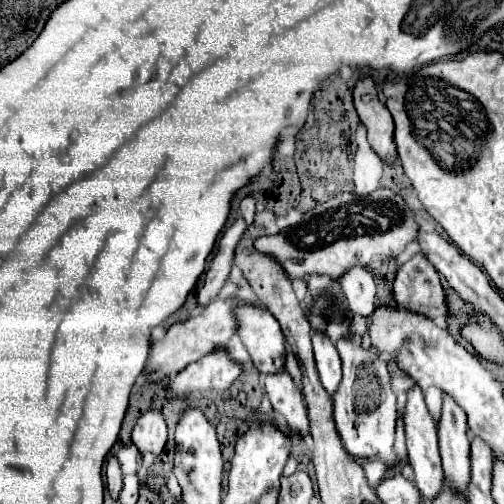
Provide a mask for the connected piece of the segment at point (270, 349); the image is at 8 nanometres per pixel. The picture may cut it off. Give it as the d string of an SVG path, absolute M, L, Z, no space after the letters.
M240 307L238 309L238 321L242 327L238 327L238 337L246 345L256 369L264 375L276 375L286 367L286 347L284 347L284 335L278 327L278 321L270 315L270 311L256 311L256 307Z

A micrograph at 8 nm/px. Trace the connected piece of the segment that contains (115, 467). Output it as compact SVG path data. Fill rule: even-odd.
M114 455L108 459L108 465L106 465L106 487L110 497L118 501L118 495L122 491L122 473L120 473L120 463Z

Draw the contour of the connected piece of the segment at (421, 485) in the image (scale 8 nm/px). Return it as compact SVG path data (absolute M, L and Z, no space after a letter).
M414 385L408 395L406 395L406 407L404 407L404 425L406 425L406 447L408 447L408 461L414 471L414 481L420 493L426 499L432 499L442 485L444 473L442 473L442 463L438 455L438 439L436 439L436 423L424 403L424 393L418 385Z

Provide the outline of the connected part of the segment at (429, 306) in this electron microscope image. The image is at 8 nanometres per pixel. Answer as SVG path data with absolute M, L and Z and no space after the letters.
M422 253L400 265L394 279L394 301L398 307L418 311L428 319L446 319L448 309L440 277Z

